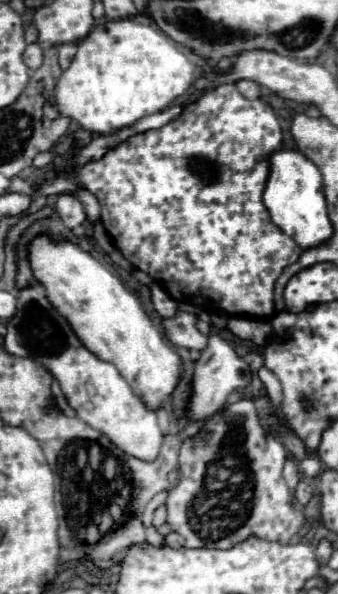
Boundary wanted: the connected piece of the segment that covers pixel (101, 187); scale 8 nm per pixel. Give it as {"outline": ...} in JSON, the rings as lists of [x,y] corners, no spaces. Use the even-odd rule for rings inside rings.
{"outline":[[[220,85],[220,87],[204,93],[196,103],[188,105],[176,121],[164,125],[162,129],[154,129],[154,131],[146,131],[146,133],[130,137],[126,143],[108,151],[100,161],[84,165],[74,175],[74,179],[76,179],[76,183],[84,185],[92,195],[96,195],[96,199],[100,201],[100,207],[102,207],[100,219],[102,219],[108,235],[112,237],[114,245],[120,249],[120,253],[136,269],[146,271],[156,283],[160,283],[174,301],[200,307],[200,309],[208,311],[210,315],[250,317],[250,319],[270,321],[274,317],[274,283],[282,275],[284,267],[296,263],[296,259],[302,253],[302,249],[272,223],[266,207],[262,205],[262,193],[264,193],[264,187],[266,187],[268,175],[270,175],[270,155],[280,149],[282,149],[282,129],[280,129],[278,117],[274,115],[272,107],[262,99],[256,99],[256,101],[246,99],[236,89],[236,85]]]}

